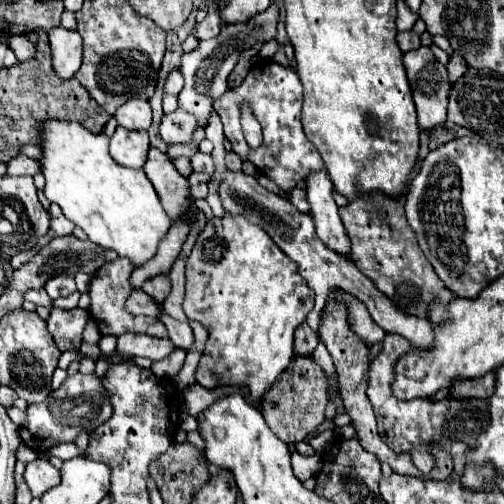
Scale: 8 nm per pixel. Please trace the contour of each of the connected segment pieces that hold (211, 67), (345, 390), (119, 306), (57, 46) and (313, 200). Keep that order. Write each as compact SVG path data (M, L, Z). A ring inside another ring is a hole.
M272 2L272 6L260 14L256 14L254 18L246 20L246 22L236 22L236 24L226 24L222 28L222 32L216 38L210 40L200 40L198 48L190 54L182 56L182 64L180 64L180 72L184 76L184 88L178 94L180 100L180 108L186 110L188 114L196 116L198 124L204 126L208 124L208 118L212 114L212 106L214 102L228 90L226 78L228 74L234 70L238 58L242 56L244 50L252 48L254 44L266 44L268 40L276 38L276 24L278 24L280 12L278 12L278 4Z
M332 288L330 294L328 294L328 300L326 300L326 306L320 314L320 340L326 344L332 360L334 360L334 366L338 370L338 374L342 374L342 396L344 396L344 408L346 412L350 414L352 418L352 426L356 428L356 434L362 442L362 446L366 450L370 450L372 454L376 454L380 460L388 462L390 468L398 474L410 474L410 476L418 476L422 478L422 472L414 466L410 454L402 452L402 454L396 454L392 452L380 438L378 430L376 430L376 416L374 416L374 410L372 410L372 404L366 396L366 388L368 388L368 362L370 362L370 346L356 336L356 332L350 328L350 316L348 316L348 306L344 300L336 298L334 292L340 290L340 288Z
M116 258L106 262L90 282L90 314L94 316L102 336L122 336L128 332L126 318L132 314L126 314L124 300L126 294L132 292L128 284L132 270L134 268L126 262L126 258Z
M62 26L50 30L48 34L52 64L60 78L74 78L82 64L82 38L78 32L66 30Z
M326 170L310 172L304 178L304 182L306 182L306 196L318 238L322 238L326 246L348 254L350 250L346 250L346 230L332 196L334 186L332 180L328 178L328 172Z

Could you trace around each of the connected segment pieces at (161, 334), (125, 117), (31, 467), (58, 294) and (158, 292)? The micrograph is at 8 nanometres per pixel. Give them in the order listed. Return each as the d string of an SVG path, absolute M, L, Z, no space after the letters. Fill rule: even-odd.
M146 316L146 334L156 336L156 338L166 338L168 336L166 326L160 322L160 318L152 318L152 316Z
M130 98L130 102L124 102L114 118L118 120L120 126L128 130L148 130L152 124L152 110L146 100L140 98Z
M36 458L34 462L30 462L26 466L24 478L32 490L34 498L40 498L44 494L44 490L58 486L60 482L60 470L56 466L50 464L50 460L40 460Z
M58 276L58 278L52 278L50 282L46 282L46 292L52 300L56 298L66 298L70 296L74 290L76 290L76 284L74 284L74 278L72 276Z
M154 276L154 278L150 278L150 280L146 280L144 282L144 286L142 286L142 290L150 296L150 298L154 298L156 302L164 302L166 300L166 296L170 294L170 280L168 280L168 276Z

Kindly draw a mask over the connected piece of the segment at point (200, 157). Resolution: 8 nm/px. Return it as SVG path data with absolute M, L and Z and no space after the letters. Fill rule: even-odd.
M196 152L192 158L190 158L190 164L192 164L192 170L194 172L206 172L206 174L214 174L214 164L212 164L212 156L210 154L202 154L202 152Z

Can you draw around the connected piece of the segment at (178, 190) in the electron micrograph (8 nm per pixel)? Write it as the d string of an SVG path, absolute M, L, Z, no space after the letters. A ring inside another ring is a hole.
M154 146L148 152L144 172L146 172L148 180L154 184L168 216L172 220L178 220L178 214L182 214L182 210L186 210L186 204L188 204L186 198L190 196L186 178L180 176L180 172L170 162L170 158Z

